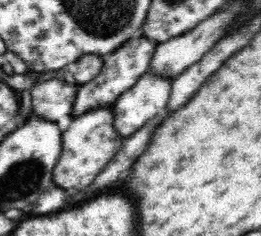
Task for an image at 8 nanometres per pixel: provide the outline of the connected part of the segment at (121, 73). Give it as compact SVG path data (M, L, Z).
M137 34L135 37L130 38L126 43L122 43L120 48L112 53L103 56L103 66L93 81L86 83L84 85L78 86L78 94L76 97L76 102L74 109L72 109L72 119L77 115L84 113L85 111L90 111L91 109L96 109L102 106L112 106L117 97L124 93L129 87L132 87L146 72L148 72L148 67L150 67L150 61L154 57L154 51L156 51L156 46L159 43Z

